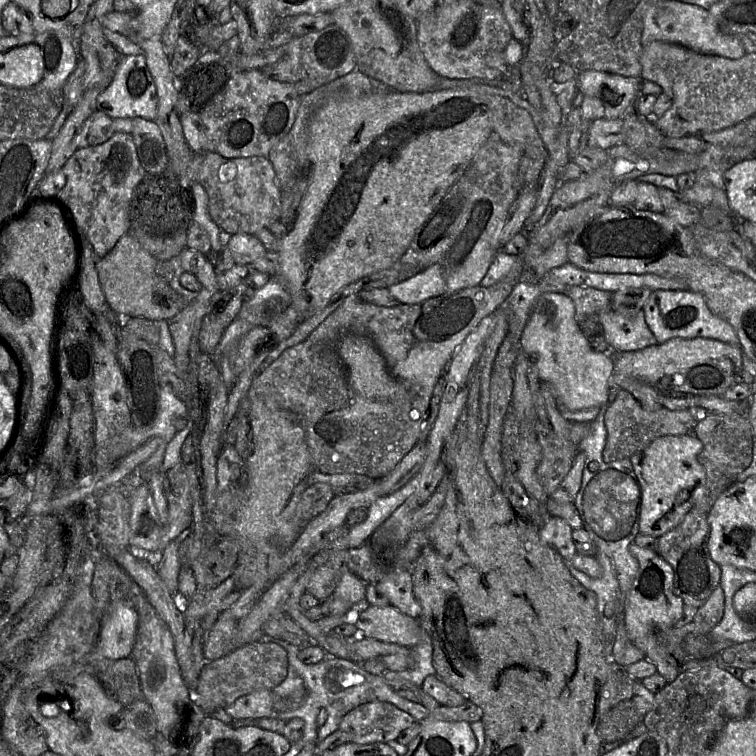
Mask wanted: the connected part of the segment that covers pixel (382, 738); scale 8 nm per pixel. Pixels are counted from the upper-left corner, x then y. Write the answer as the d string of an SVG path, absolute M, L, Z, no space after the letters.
M374 701L348 712L339 730L352 735L352 741L365 745L395 741L399 734L415 723L415 719L395 705Z

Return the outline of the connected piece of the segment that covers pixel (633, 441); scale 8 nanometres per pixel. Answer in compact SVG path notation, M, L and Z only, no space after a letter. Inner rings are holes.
M620 389L604 414L607 436L602 453L603 460L610 463L629 459L662 436L692 434L697 421L698 418L691 410L670 410L665 407L654 411L646 410L634 396Z

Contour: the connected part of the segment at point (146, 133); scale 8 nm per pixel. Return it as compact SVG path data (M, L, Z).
M132 118L132 137L142 167L148 174L162 175L169 169L166 145L154 120Z

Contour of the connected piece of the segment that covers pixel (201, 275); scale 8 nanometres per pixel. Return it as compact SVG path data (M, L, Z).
M186 247L179 254L179 259L184 272L192 272L196 275L202 287L210 293L220 291L215 266L208 260L206 254Z

